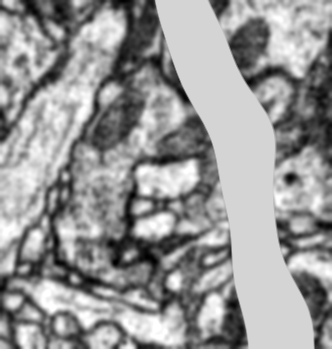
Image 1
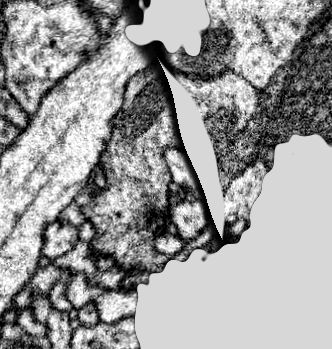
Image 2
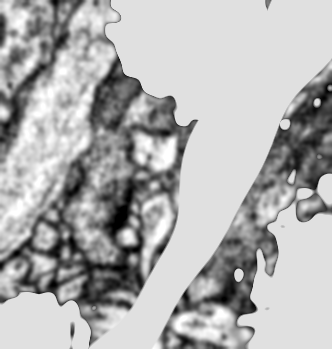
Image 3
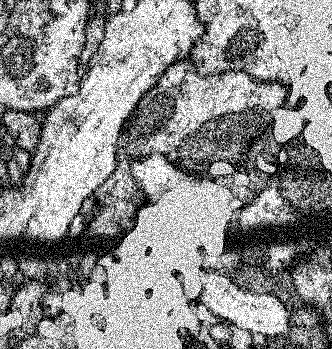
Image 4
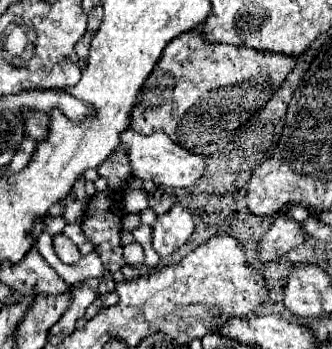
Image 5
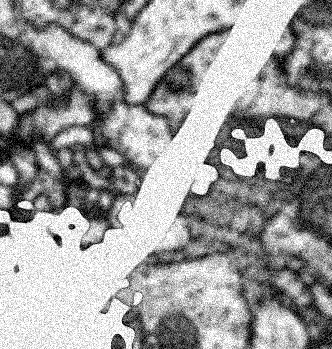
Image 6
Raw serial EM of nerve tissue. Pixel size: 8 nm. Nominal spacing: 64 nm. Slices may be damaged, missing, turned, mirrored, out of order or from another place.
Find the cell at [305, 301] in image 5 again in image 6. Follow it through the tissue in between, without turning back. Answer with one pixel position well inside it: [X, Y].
[280, 340]

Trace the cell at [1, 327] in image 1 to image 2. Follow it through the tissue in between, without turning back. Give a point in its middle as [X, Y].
[30, 325]

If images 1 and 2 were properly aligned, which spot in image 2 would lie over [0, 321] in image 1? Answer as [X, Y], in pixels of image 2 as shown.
[27, 314]

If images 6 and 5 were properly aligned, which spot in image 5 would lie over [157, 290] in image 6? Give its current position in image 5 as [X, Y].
[186, 282]

